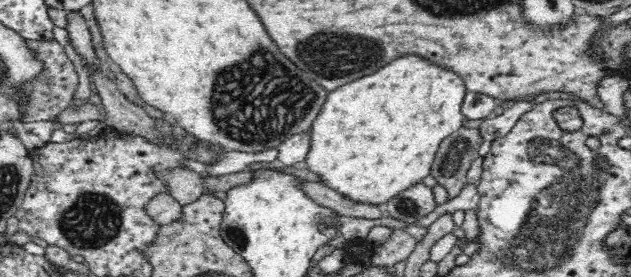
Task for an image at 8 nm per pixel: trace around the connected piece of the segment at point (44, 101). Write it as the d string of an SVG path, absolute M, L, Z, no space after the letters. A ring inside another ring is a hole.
M27 40L26 42L28 42L28 46L36 52L36 56L44 62L44 69L42 69L42 73L40 73L34 81L26 83L26 87L24 87L24 94L28 96L28 103L22 105L22 110L26 112L26 115L22 117L22 121L33 122L56 119L56 117L61 118L69 107L72 95L74 95L78 87L78 75L74 71L72 62L70 62L66 54L64 54L62 46L60 46L56 40Z

